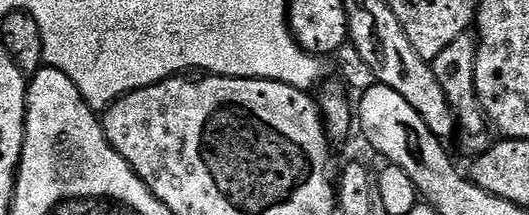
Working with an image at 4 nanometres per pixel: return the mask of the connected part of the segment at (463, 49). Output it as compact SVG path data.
M467 34L456 38L441 54L436 54L432 62L436 80L446 95L446 101L450 103L456 121L456 141L462 147L462 152L467 158L473 158L487 152L491 144L495 143L496 136L487 120L484 110L480 106L480 98L476 94L476 50L478 49L477 39Z

